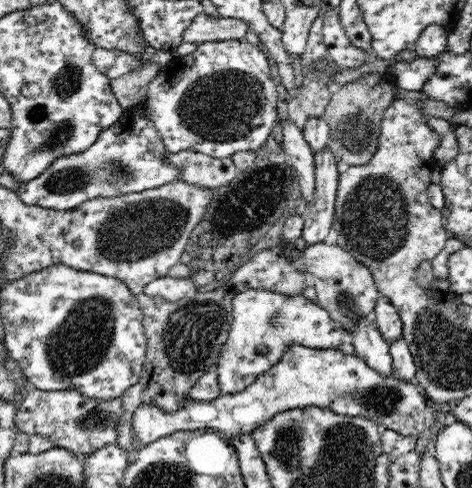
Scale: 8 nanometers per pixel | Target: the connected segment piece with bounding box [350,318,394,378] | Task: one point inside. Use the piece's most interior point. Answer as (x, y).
(369, 344)

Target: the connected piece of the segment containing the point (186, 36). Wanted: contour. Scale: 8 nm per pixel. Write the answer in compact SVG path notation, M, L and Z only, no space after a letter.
M204 13L199 14L182 36L182 42L200 44L203 42L244 40L249 28L246 22L222 16L210 17Z

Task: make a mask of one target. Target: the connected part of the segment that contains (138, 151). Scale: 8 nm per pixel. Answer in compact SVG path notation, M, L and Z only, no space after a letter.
M138 103L131 109L125 109L122 116L112 126L101 130L99 137L96 137L88 150L56 158L42 174L22 184L15 192L20 200L28 205L38 205L54 210L72 210L94 198L114 198L122 194L142 192L178 181L178 176L180 176L178 167L174 167L172 163L166 161L167 154L158 129L154 127L150 115L146 113L145 103Z

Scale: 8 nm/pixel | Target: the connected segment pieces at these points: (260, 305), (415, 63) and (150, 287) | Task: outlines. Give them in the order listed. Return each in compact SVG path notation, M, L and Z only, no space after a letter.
M250 288L236 294L232 300L233 322L228 341L215 366L218 386L224 395L239 393L256 378L265 374L283 357L290 345L302 345L312 349L336 349L342 345L342 328L332 321L329 313L302 294L288 297L263 288Z
M416 57L413 61L397 60L391 68L396 86L409 91L422 91L426 80L434 74L434 57Z
M166 275L149 282L144 288L143 293L153 298L162 298L167 302L178 302L182 298L189 297L196 293L200 286L195 280L190 280L190 276L185 278L173 278Z

